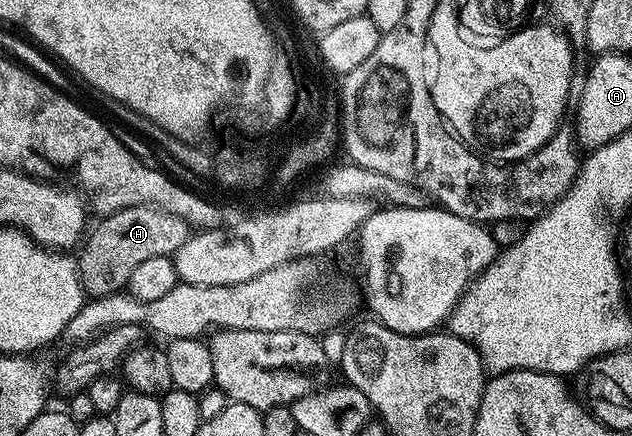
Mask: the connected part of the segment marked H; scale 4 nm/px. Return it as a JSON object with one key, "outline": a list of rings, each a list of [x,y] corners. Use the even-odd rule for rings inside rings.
{"outline":[[[126,207],[123,211],[99,218],[97,222],[94,232],[81,240],[76,254],[78,281],[81,290],[85,294],[87,291],[90,299],[121,292],[132,269],[136,269],[140,261],[148,261],[148,257],[157,255],[170,257],[188,238],[187,224],[167,211],[152,207]]]}

